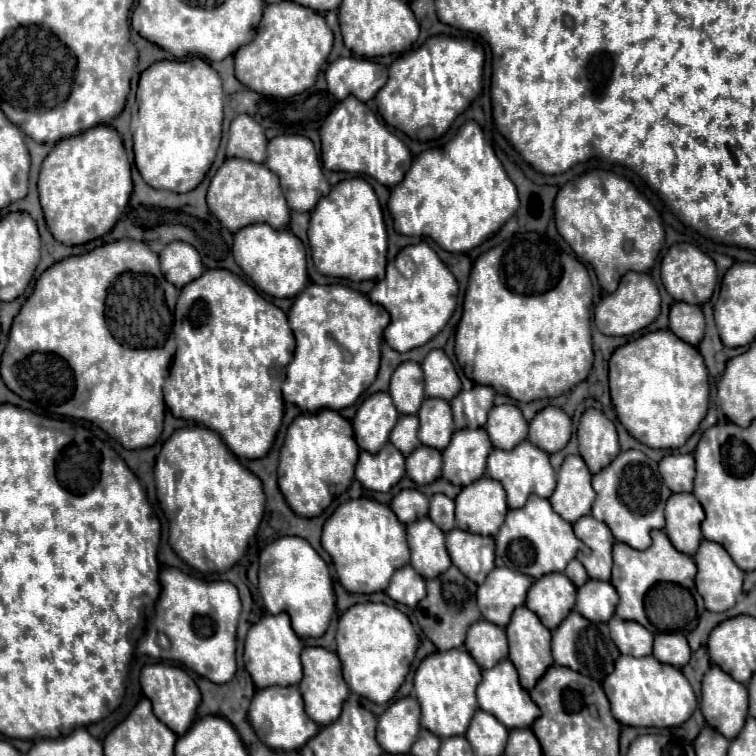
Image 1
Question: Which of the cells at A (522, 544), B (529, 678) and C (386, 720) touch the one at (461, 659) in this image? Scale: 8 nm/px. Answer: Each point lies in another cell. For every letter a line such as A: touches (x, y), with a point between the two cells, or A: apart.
A: apart
B: apart
C: touches (419, 707)

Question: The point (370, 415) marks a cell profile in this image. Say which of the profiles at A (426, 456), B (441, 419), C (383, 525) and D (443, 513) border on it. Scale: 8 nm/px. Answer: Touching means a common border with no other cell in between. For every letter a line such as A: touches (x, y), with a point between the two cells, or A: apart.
A: apart
B: apart
C: apart
D: apart

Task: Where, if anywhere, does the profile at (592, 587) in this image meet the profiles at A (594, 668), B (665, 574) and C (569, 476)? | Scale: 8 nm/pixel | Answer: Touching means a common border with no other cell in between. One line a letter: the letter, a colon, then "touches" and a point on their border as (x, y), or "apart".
A: touches (587, 618)
B: touches (618, 596)
C: apart

